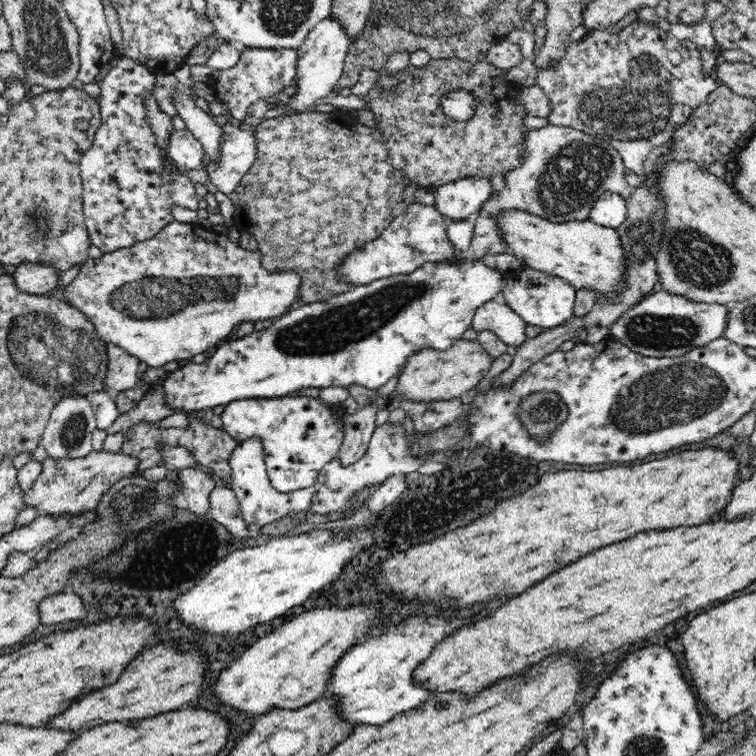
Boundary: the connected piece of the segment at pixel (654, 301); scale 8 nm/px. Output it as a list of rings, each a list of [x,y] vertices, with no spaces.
[[[656,289],[629,308],[610,327],[622,344],[644,356],[679,357],[723,336],[730,305],[695,302]]]

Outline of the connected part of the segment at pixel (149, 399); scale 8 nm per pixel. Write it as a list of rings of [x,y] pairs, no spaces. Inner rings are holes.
[[[153,385],[148,396],[144,400],[140,400],[136,408],[121,414],[105,431],[108,435],[122,433],[131,428],[136,422],[140,422],[140,420],[145,420],[146,422],[148,420],[150,422],[160,421],[179,412],[186,414],[185,410],[172,409],[166,403],[166,391],[164,391],[164,388],[160,385]]]

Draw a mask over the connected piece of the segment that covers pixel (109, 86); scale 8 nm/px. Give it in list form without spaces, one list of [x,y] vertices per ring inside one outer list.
[[[122,56],[122,58],[118,60],[116,66],[110,70],[103,82],[100,83],[101,90],[97,101],[101,112],[101,123],[96,131],[93,145],[82,155],[82,158],[80,159],[80,175],[83,186],[82,202],[85,225],[87,226],[87,231],[90,235],[91,244],[100,248],[103,253],[114,252],[120,248],[132,246],[132,244],[136,244],[137,242],[154,238],[162,228],[175,221],[171,211],[174,207],[187,208],[188,210],[196,212],[199,210],[198,195],[196,195],[196,189],[194,189],[195,182],[188,177],[188,172],[178,170],[178,168],[174,166],[174,162],[169,158],[167,149],[163,148],[163,146],[159,146],[158,139],[151,127],[145,107],[145,100],[152,95],[152,92],[155,90],[155,84],[156,75],[154,73],[151,73],[144,65],[126,56]]]

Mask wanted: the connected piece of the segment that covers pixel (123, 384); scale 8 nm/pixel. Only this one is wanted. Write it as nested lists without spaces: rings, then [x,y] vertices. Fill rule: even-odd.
[[[109,344],[108,376],[106,376],[106,392],[116,394],[134,387],[139,382],[141,360],[120,348],[117,344]]]

